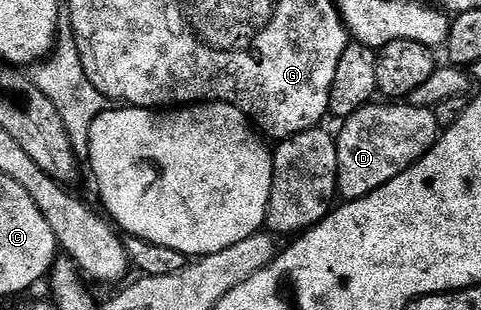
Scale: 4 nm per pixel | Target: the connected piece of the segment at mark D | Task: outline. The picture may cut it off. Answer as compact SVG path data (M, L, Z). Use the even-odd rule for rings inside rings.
M370 102L357 112L344 117L341 132L336 133L339 166L337 191L342 201L358 200L391 178L399 178L415 162L433 149L439 129L432 108L420 108L408 102Z

